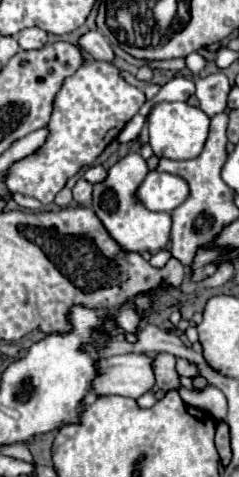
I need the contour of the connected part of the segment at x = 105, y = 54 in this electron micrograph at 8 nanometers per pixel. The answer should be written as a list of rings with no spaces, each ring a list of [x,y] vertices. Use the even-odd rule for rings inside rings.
[[[88,31],[88,33],[84,33],[78,39],[78,45],[80,45],[82,51],[88,51],[94,59],[100,59],[100,61],[112,61],[114,59],[112,47],[110,47],[108,39],[100,31]]]

